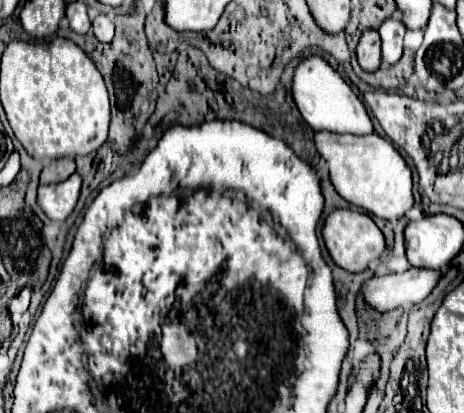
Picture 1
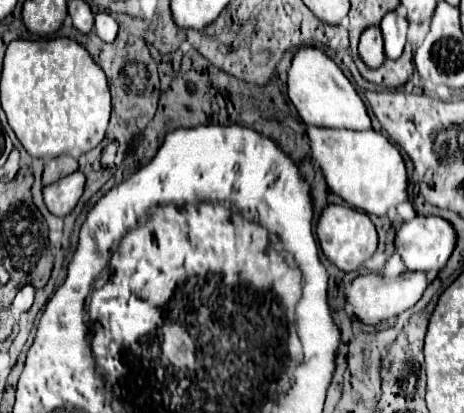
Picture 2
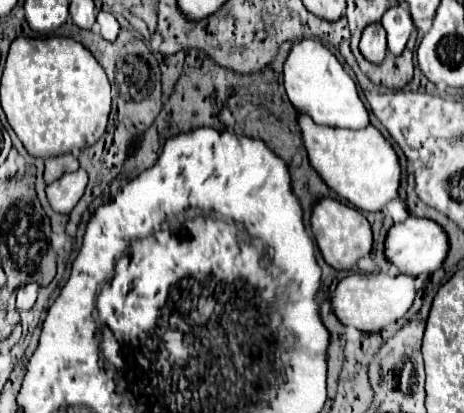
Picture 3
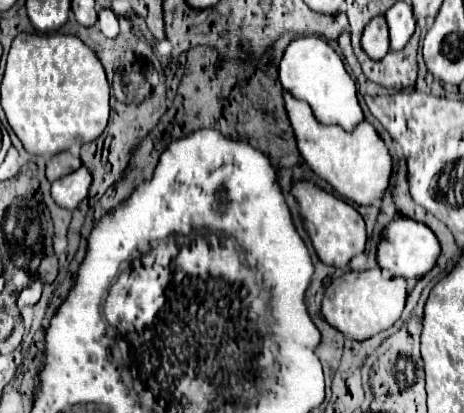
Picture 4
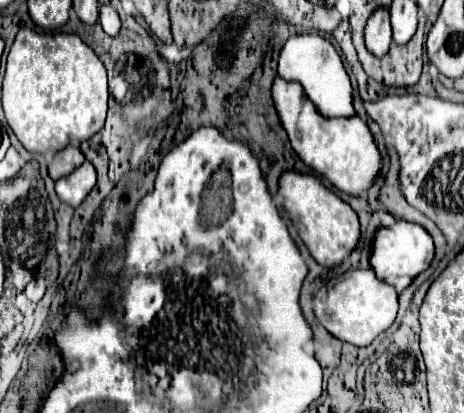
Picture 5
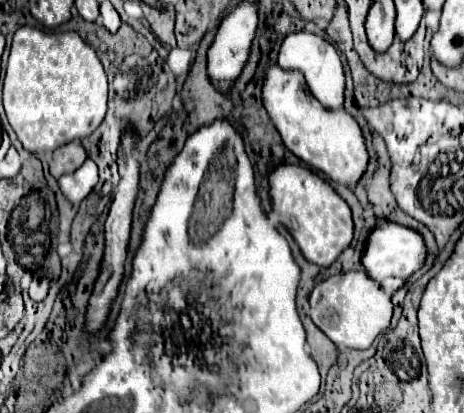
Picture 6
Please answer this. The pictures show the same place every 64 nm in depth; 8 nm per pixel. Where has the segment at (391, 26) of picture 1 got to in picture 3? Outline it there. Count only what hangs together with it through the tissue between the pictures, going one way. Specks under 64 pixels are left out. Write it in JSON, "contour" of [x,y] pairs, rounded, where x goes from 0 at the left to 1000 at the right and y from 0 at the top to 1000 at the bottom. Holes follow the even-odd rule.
{"contour":[[[875,15],[841,19],[823,39],[823,63],[836,82],[836,121],[849,136],[862,136],[879,102],[884,77],[888,77],[888,44],[884,44],[884,29],[875,24]]]}

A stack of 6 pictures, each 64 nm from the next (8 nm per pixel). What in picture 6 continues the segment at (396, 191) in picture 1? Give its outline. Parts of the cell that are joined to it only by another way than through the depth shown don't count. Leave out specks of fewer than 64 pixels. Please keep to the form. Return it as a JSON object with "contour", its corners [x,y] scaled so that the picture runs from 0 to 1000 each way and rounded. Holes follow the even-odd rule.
{"contour":[[[599,155],[573,174],[565,208],[569,257],[603,320],[616,358],[642,378],[659,402],[698,421],[707,436],[763,455],[793,412],[793,358],[780,329],[776,300],[741,271],[703,266],[664,218],[655,184],[647,174],[608,169]]]}

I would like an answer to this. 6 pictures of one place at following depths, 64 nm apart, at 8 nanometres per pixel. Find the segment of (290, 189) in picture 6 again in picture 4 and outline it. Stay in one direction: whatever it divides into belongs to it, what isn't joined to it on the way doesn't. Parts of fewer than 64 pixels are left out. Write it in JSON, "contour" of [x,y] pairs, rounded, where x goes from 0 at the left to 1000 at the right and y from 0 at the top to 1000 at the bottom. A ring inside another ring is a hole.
{"contour":[[[638,441],[634,446],[634,475],[655,533],[655,552],[672,581],[672,596],[685,615],[685,625],[720,649],[741,649],[754,639],[754,630],[784,610],[789,600],[789,538],[772,518],[772,508],[741,484],[724,479],[720,470],[698,465],[694,455],[668,446],[668,441]]]}

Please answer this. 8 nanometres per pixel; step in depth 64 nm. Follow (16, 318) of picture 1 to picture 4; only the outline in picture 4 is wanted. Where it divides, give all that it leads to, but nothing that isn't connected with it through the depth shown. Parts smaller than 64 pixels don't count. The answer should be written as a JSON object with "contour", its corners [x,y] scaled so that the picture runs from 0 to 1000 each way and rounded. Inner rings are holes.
{"contour":[[[78,676],[43,707],[43,726],[58,738],[75,738],[91,712],[93,685]]]}

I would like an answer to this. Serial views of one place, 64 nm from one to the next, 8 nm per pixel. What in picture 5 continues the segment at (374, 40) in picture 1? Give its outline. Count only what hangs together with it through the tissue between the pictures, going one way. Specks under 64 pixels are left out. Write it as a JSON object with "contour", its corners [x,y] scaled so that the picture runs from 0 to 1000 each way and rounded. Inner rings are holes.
{"contour":[[[815,19],[784,73],[784,102],[789,102],[789,121],[802,126],[806,136],[823,140],[845,102],[845,77],[841,77],[841,39],[836,39],[836,19]]]}

